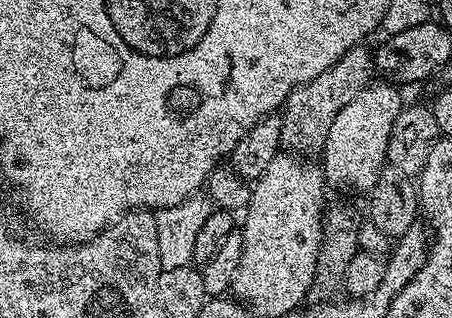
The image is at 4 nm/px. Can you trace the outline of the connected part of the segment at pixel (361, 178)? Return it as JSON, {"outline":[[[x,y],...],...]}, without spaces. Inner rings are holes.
{"outline":[[[388,80],[376,81],[366,85],[359,95],[355,95],[355,99],[351,99],[351,103],[347,103],[347,107],[343,107],[343,111],[339,111],[339,115],[335,115],[335,123],[331,123],[331,131],[327,131],[319,164],[325,175],[326,186],[332,192],[334,189],[337,193],[367,195],[382,173],[386,172],[388,139],[391,138],[395,119],[403,108],[403,101],[396,84]]]}

